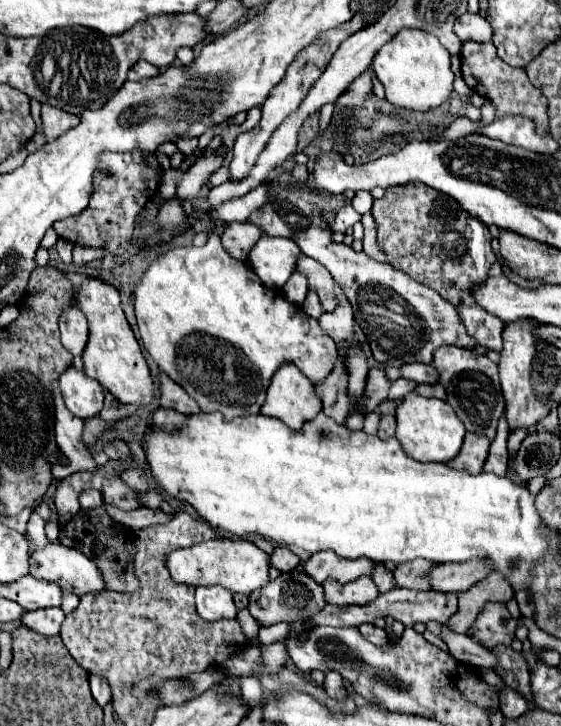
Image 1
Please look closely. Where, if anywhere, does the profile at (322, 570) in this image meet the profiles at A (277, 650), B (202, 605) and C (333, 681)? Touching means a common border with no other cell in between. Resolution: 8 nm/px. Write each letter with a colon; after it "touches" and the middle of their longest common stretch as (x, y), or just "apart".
A: apart
B: apart
C: apart

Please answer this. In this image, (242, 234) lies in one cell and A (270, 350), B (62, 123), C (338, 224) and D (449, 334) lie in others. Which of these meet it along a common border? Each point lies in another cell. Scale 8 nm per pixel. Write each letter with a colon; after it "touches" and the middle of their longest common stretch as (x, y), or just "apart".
A: touches (229, 252)
B: apart
C: apart
D: touches (257, 225)

